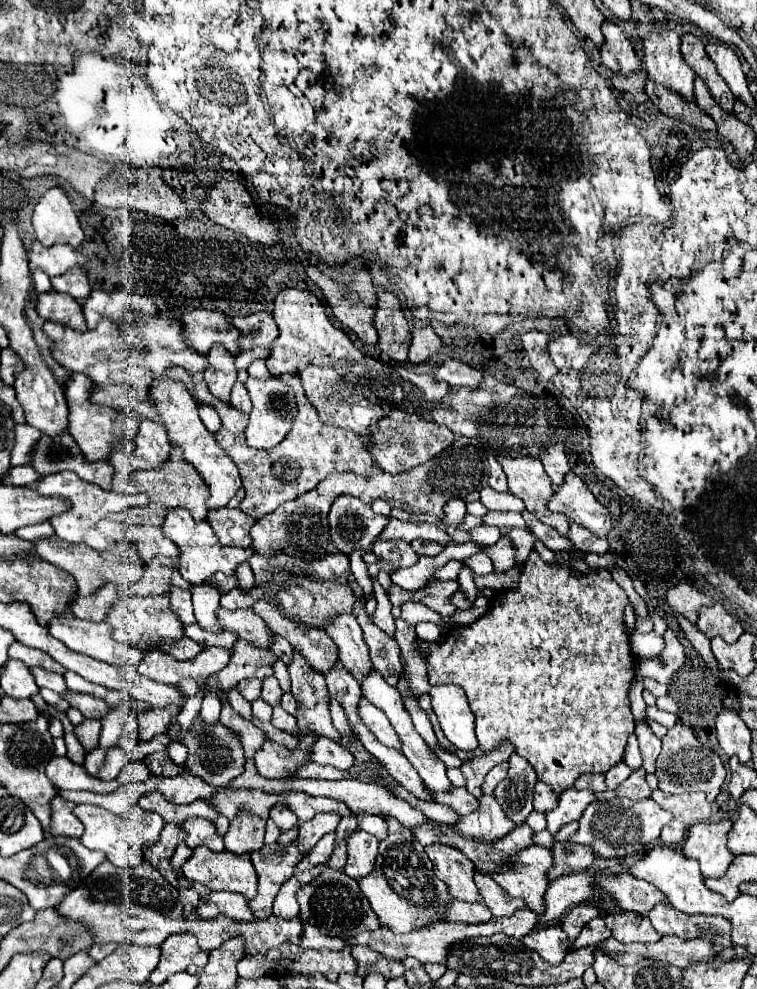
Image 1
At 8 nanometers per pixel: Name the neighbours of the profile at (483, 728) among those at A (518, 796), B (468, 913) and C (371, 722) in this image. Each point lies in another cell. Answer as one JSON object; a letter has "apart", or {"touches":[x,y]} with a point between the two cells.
{"A":{"touches":[528,762]},"B":"apart","C":"apart"}

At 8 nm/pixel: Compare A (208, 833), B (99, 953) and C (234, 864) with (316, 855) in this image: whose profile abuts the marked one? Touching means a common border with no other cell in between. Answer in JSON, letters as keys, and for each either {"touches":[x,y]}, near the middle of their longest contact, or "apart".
{"A":"apart","B":"apart","C":"apart"}

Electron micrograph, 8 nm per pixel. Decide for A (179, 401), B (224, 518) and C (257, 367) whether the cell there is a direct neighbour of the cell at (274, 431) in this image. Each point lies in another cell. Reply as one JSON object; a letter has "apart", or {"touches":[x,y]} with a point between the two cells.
{"A":"apart","B":"apart","C":{"touches":[259,378]}}

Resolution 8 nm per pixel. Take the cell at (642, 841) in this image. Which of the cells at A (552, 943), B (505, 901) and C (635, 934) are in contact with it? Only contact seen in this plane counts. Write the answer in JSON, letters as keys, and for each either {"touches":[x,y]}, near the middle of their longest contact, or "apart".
{"A":"apart","B":"apart","C":"apart"}

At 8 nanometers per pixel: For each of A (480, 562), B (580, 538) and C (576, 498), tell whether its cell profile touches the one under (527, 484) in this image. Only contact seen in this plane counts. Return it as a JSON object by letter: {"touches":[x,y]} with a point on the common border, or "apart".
{"A":"apart","B":{"touches":[568,528]},"C":{"touches":[552,510]}}

